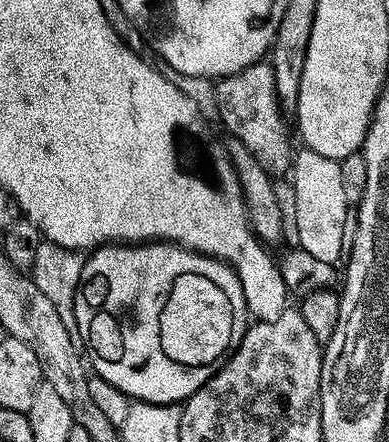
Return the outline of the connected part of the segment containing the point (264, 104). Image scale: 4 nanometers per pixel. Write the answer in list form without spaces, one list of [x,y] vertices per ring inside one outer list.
[[[260,62],[251,64],[248,68],[242,68],[235,76],[224,76],[218,81],[215,88],[215,104],[219,107],[219,120],[228,128],[230,135],[244,144],[246,150],[253,154],[254,158],[261,164],[266,172],[276,174],[292,167],[293,147],[287,141],[287,124],[285,113],[279,106],[277,98],[277,86],[273,82],[273,70],[270,63]]]

